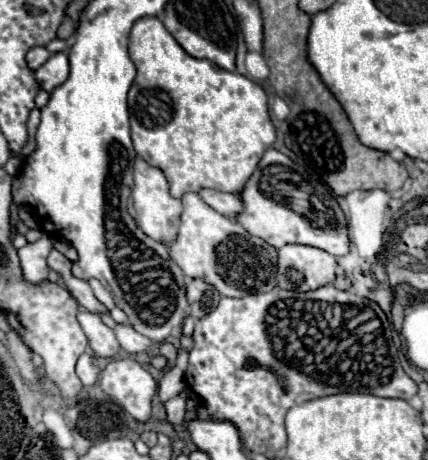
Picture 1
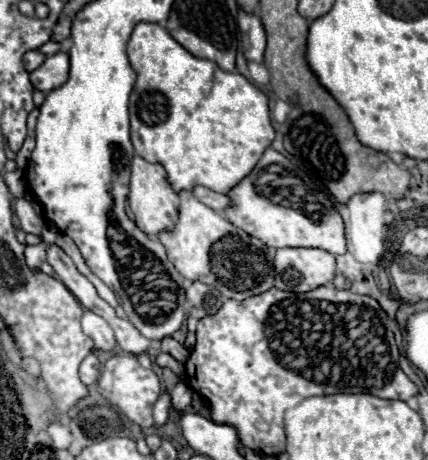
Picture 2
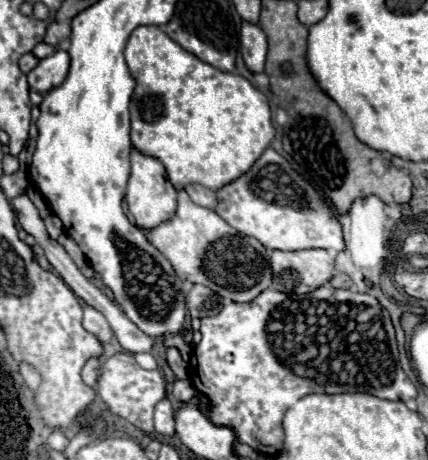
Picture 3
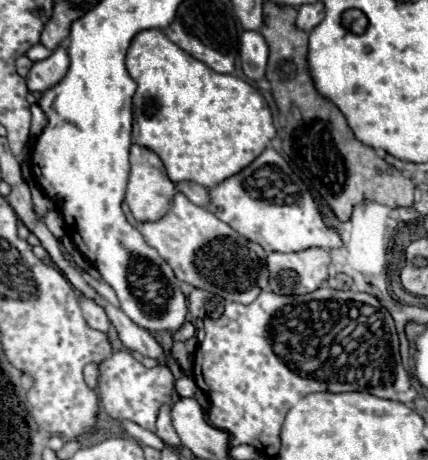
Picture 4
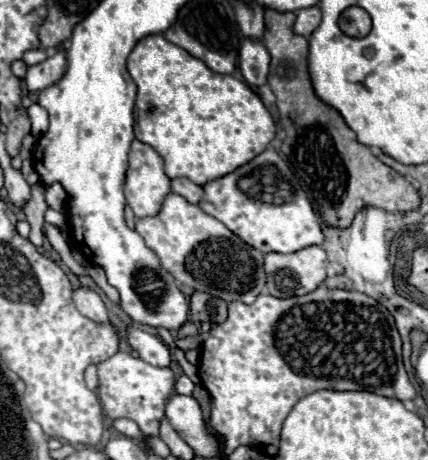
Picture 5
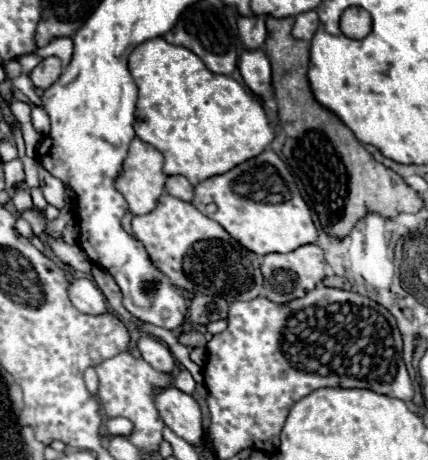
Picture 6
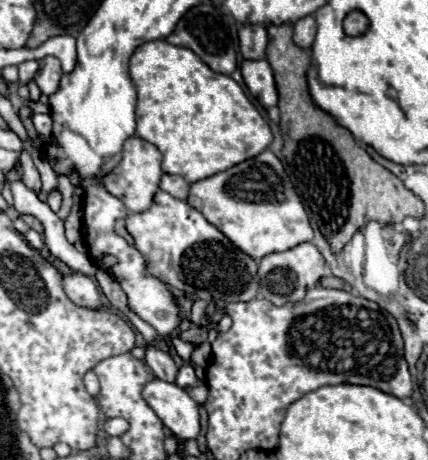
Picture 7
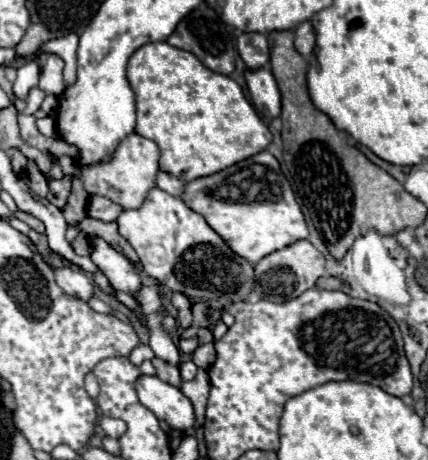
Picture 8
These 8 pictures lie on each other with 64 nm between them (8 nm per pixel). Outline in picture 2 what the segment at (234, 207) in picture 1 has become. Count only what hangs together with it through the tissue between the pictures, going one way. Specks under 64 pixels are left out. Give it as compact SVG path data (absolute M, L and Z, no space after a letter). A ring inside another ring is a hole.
M196 186L196 188L192 190L192 194L196 196L196 200L200 200L202 204L206 204L208 208L212 208L212 210L216 210L216 212L222 212L222 210L230 204L230 198L228 198L228 196L218 194L218 192L214 192L214 190L210 190L210 188L204 188L204 186Z

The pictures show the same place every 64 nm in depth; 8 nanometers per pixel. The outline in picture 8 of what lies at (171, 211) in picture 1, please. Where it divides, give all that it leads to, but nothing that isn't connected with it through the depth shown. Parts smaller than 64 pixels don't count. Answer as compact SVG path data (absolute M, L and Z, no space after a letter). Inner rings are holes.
M132 132L132 134L128 134L126 140L122 140L118 144L114 154L106 162L88 164L88 166L80 164L78 166L78 178L82 180L84 190L88 194L106 196L112 202L120 204L122 208L138 208L144 202L148 190L156 184L158 156L160 156L160 150L158 150L156 142Z

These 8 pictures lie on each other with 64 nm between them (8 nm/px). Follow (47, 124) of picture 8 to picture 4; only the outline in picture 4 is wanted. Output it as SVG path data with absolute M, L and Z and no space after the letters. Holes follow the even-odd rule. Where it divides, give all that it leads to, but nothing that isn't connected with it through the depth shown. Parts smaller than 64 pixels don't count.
M32 104L30 110L32 110L32 128L30 128L30 136L36 138L36 136L40 136L42 130L46 128L48 118L46 118L46 114L42 112L42 108L40 108L38 104Z

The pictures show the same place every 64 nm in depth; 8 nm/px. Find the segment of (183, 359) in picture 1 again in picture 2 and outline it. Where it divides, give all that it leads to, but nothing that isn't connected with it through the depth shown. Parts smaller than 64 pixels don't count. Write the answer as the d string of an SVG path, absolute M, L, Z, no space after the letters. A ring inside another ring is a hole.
M162 394L154 404L154 422L158 428L168 422L168 412L170 412L170 396Z

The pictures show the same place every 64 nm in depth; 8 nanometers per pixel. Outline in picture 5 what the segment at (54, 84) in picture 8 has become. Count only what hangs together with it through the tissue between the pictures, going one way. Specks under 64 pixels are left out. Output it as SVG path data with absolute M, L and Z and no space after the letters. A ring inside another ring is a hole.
M62 50L50 54L44 62L30 66L28 74L26 74L26 88L30 92L40 92L48 86L52 86L54 82L58 82L64 74L66 68L66 54Z

